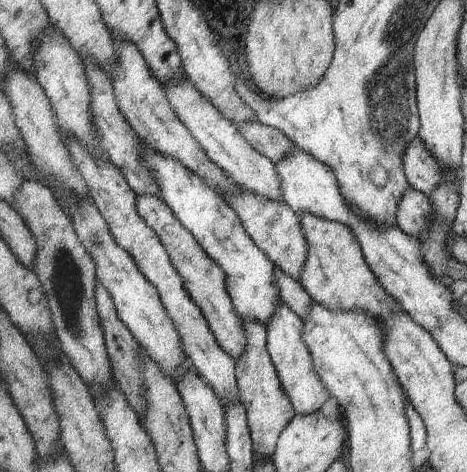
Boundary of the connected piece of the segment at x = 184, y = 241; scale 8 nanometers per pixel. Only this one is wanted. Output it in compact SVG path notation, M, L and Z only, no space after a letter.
M140 194L137 196L136 208L142 219L156 232L162 245L166 248L172 264L186 286L186 291L192 300L204 312L208 325L214 332L217 344L232 356L235 360L242 358L246 353L245 323L235 310L233 299L230 298L228 280L224 268L206 254L202 244L194 237L194 234L182 224L174 214L174 210L162 200L161 197L152 194Z

